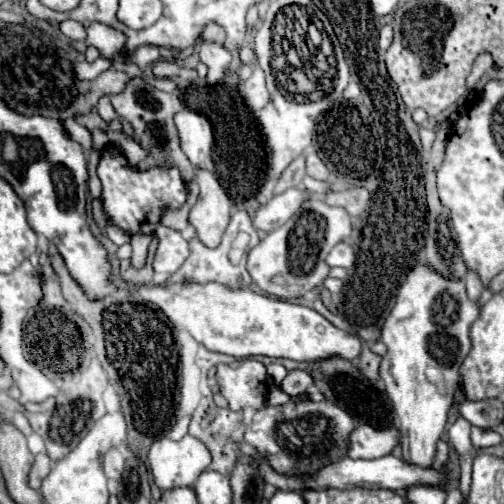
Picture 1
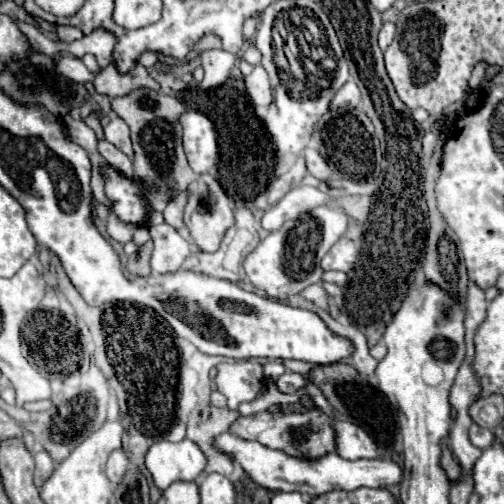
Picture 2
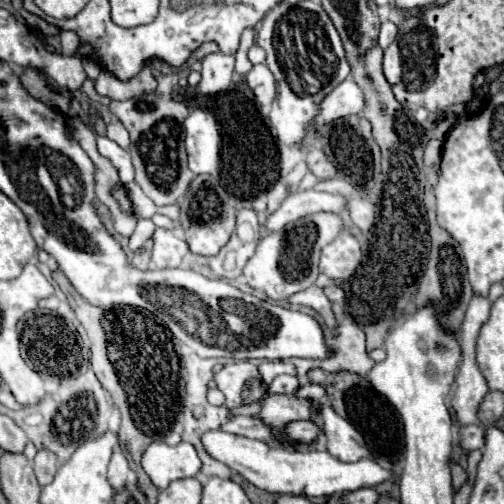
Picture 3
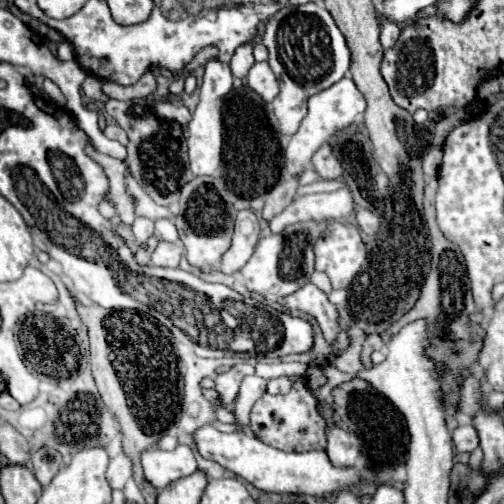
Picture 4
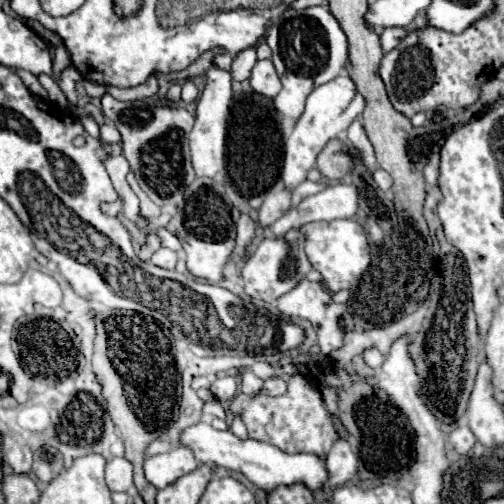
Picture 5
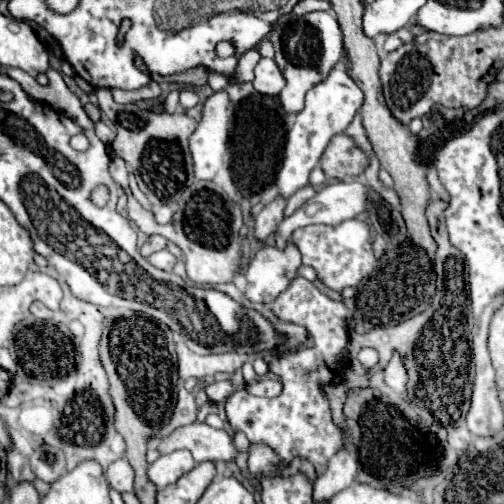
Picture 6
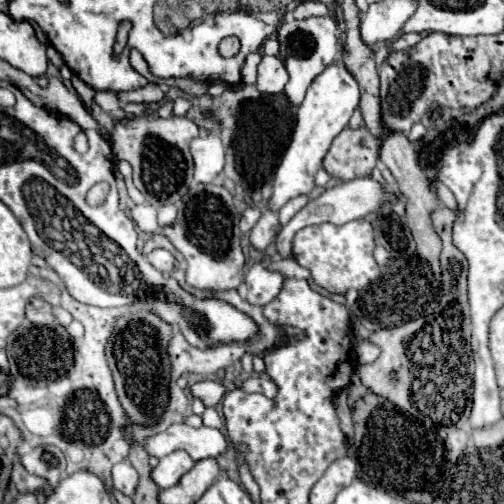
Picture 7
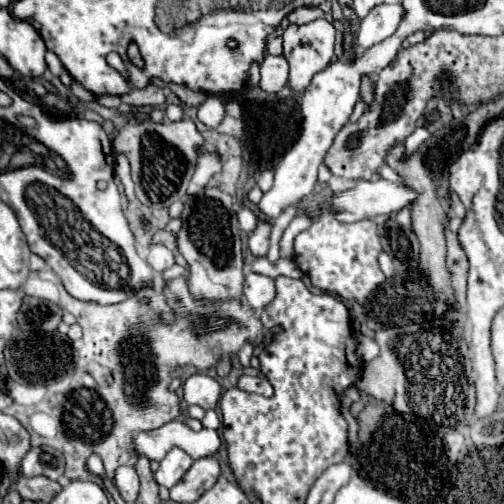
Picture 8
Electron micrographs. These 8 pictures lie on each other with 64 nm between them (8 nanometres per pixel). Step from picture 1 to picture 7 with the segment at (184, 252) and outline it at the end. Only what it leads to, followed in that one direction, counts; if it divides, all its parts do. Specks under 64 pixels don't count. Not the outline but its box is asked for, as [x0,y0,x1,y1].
[146,248,176,272]

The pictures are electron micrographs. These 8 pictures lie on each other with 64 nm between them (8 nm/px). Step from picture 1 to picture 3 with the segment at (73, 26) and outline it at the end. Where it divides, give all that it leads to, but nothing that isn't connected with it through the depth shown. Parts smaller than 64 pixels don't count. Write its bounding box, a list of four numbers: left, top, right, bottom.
[60,32,80,56]

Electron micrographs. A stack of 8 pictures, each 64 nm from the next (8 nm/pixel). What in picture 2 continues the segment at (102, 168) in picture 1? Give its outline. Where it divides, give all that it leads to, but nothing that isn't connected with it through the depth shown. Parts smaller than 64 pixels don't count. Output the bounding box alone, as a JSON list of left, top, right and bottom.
[102,166,148,226]

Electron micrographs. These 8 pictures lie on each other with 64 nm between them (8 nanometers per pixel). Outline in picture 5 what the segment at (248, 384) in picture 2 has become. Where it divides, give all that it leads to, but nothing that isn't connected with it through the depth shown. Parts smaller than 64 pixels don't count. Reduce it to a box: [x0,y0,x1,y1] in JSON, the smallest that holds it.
[210,376,236,402]

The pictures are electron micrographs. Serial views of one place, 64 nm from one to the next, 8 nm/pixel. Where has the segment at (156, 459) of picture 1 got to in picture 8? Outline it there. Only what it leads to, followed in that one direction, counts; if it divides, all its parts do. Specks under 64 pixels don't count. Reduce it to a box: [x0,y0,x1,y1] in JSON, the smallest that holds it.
[154,448,192,488]

